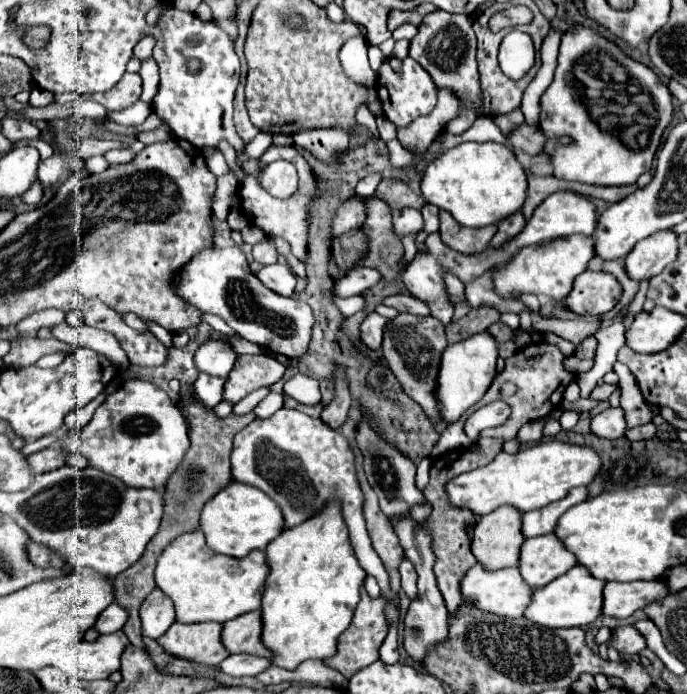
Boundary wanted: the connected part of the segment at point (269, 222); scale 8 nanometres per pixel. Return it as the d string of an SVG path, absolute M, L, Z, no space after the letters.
M298 154L296 158L292 158L292 162L296 164L298 168L298 190L296 194L292 194L290 198L286 200L280 200L280 198L270 198L268 194L258 183L255 176L246 175L246 178L240 185L238 190L238 198L240 198L240 208L244 212L244 216L254 224L258 226L262 232L266 234L272 234L272 236L282 236L290 242L292 246L292 254L304 262L306 258L306 248L308 248L308 222L310 222L310 202L312 198L318 194L318 182L316 182L316 176L310 168L310 164L306 162L306 158L302 154Z

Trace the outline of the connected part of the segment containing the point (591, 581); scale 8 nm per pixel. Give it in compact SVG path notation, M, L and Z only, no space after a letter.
M582 564L574 566L566 574L558 576L544 588L534 590L532 606L524 612L528 620L542 624L542 626L558 626L558 628L572 628L572 626L586 626L592 624L602 614L602 590L604 580L598 580L590 574L590 570Z

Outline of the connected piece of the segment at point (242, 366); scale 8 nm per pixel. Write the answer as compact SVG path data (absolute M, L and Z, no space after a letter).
M270 354L238 356L224 388L224 400L236 404L250 392L278 382L284 376L284 370L286 368Z

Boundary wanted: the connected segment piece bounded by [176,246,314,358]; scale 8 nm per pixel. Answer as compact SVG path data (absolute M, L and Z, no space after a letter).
M208 248L202 250L180 274L176 294L194 304L202 312L220 316L242 338L258 344L272 354L298 358L304 354L312 334L312 310L306 302L280 296L266 288L250 270L240 248Z

